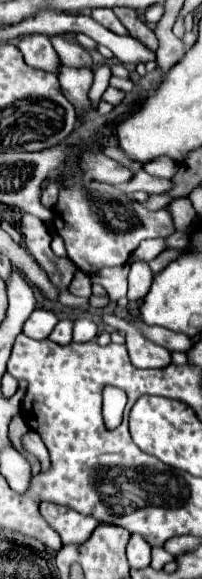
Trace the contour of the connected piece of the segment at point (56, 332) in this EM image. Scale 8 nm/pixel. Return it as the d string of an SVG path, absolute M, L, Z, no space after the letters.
M68 319L60 320L56 328L52 330L52 334L48 336L52 342L60 345L67 345L72 342L72 331L74 322Z

